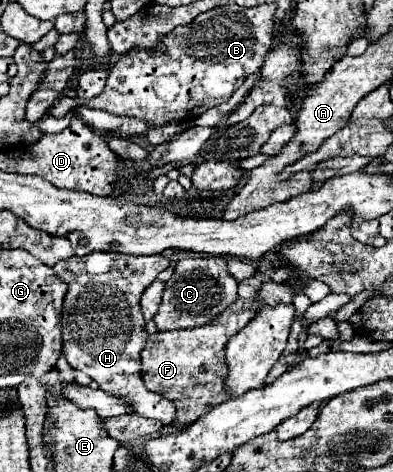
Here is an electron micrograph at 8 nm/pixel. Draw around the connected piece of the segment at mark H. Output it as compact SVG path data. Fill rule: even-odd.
M94 251L84 257L70 257L62 259L62 263L54 265L54 273L58 279L62 279L68 285L68 293L64 297L62 307L62 339L64 339L64 355L68 363L90 375L102 391L116 395L120 399L126 399L126 405L132 413L148 417L148 419L160 419L164 425L170 425L174 421L174 403L170 403L166 397L152 393L146 389L142 377L140 377L140 351L148 339L148 333L144 329L144 317L140 313L140 295L142 291L158 277L160 271L170 267L170 259L164 255L114 255L112 251Z

